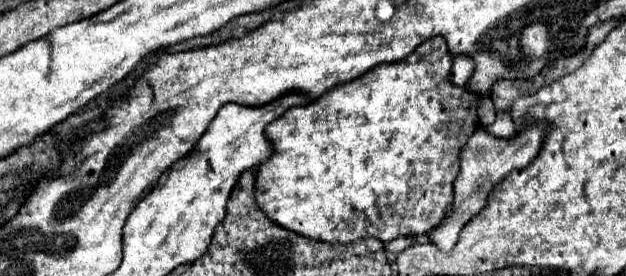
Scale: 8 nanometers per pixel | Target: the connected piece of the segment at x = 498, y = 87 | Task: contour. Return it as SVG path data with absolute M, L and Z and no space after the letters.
M496 81L490 91L490 97L498 111L510 111L514 99L524 91L526 89L520 89L520 85L516 81Z

